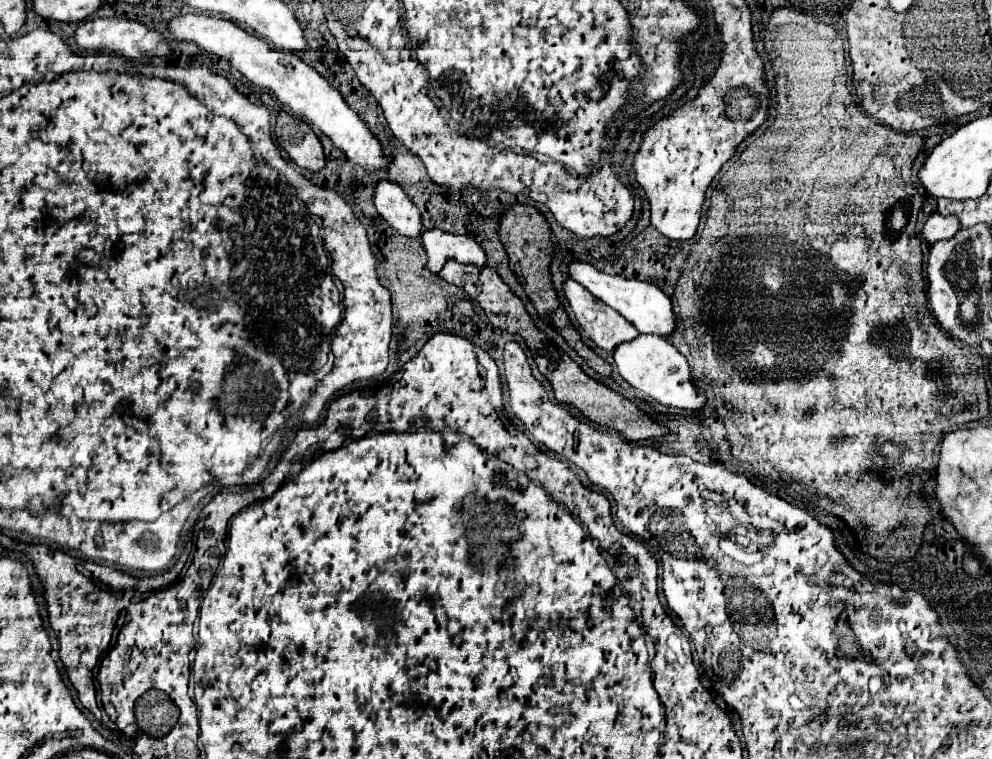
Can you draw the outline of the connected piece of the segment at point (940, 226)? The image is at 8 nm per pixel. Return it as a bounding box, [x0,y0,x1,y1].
[923,213,961,243]

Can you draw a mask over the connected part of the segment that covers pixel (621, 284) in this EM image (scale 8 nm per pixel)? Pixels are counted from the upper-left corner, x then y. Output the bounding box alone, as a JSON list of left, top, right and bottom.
[569,261,677,339]

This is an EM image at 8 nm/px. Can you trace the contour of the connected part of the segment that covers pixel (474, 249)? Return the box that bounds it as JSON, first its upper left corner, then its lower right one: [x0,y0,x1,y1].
[421,229,487,273]

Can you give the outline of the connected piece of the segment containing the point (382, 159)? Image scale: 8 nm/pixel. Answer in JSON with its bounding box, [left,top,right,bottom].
[169,15,389,175]

